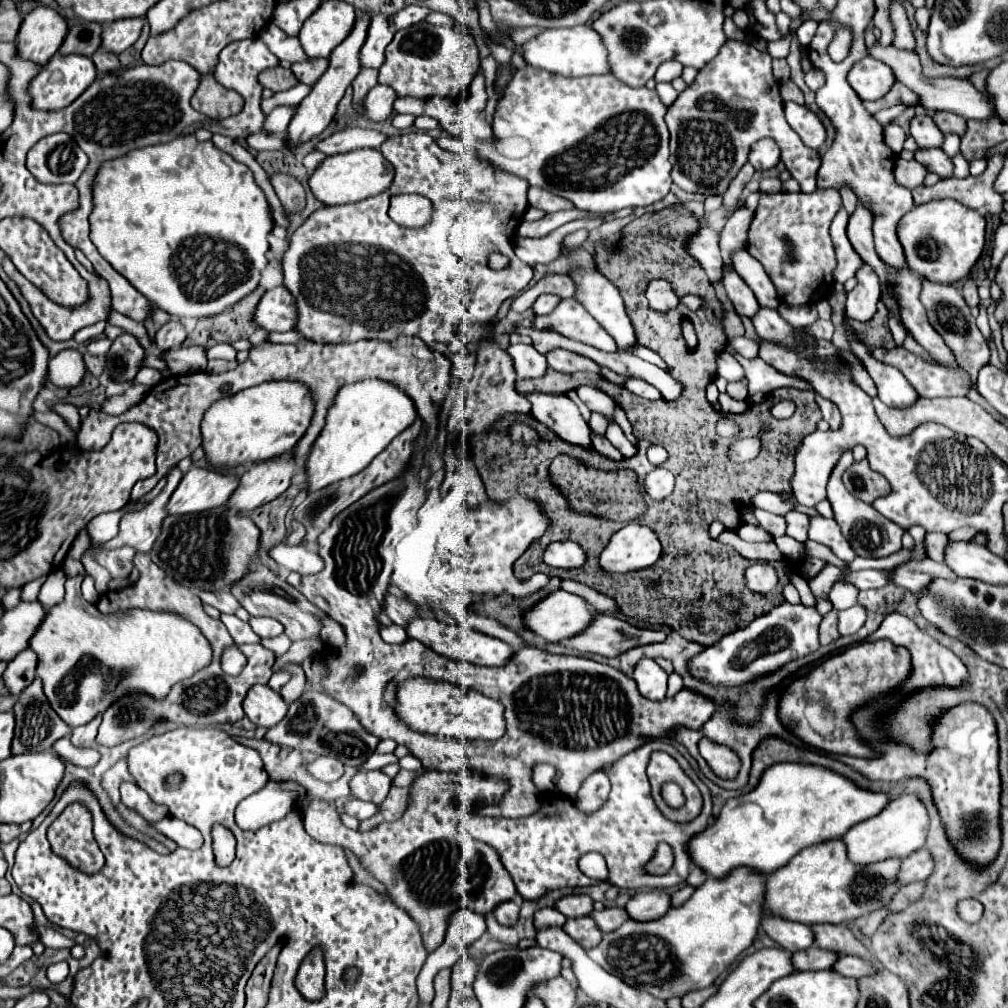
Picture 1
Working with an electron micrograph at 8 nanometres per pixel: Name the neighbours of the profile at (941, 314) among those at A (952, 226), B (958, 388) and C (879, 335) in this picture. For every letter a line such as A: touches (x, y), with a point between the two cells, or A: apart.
A: touches (935, 282)
B: touches (965, 371)
C: apart

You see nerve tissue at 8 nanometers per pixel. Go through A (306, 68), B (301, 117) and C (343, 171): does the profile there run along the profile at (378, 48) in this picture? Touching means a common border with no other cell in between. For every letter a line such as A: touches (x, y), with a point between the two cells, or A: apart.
A: apart
B: touches (363, 43)
C: apart

